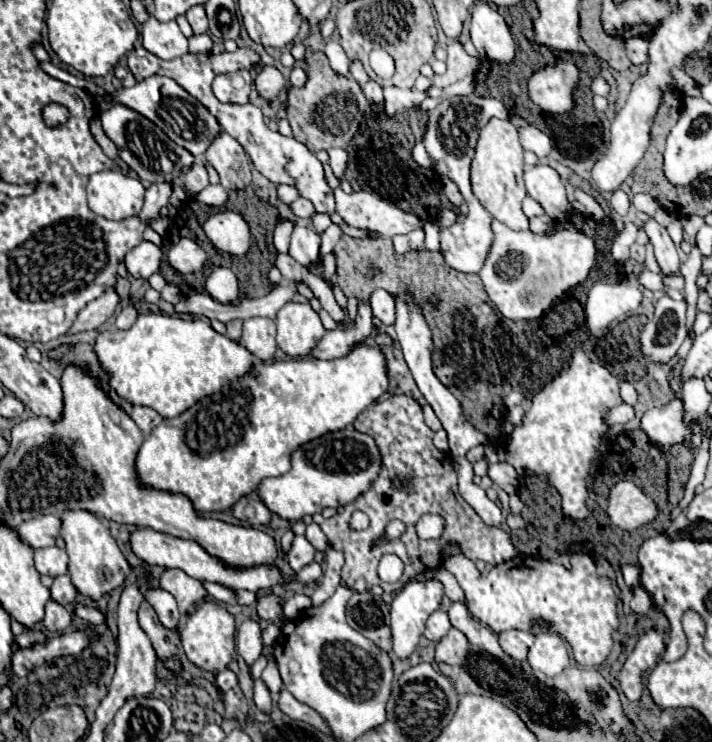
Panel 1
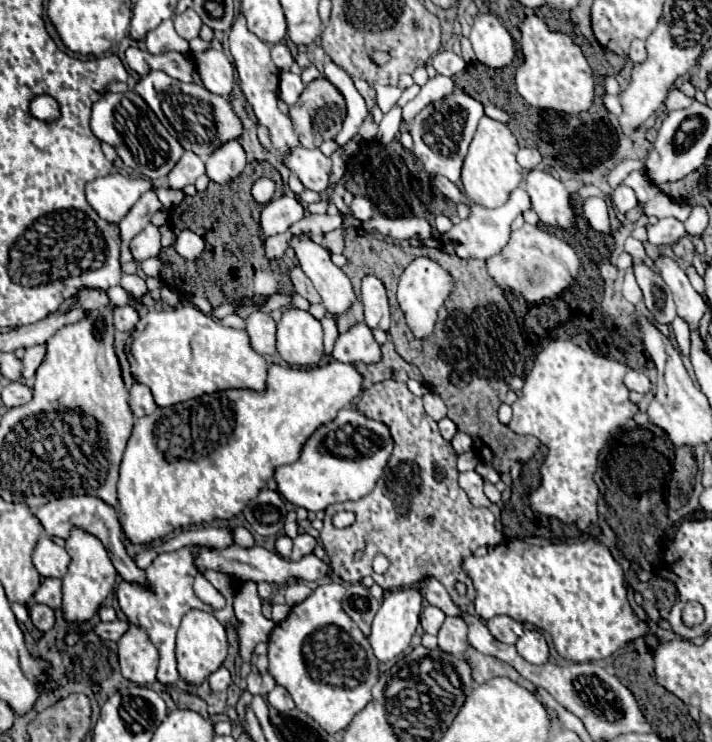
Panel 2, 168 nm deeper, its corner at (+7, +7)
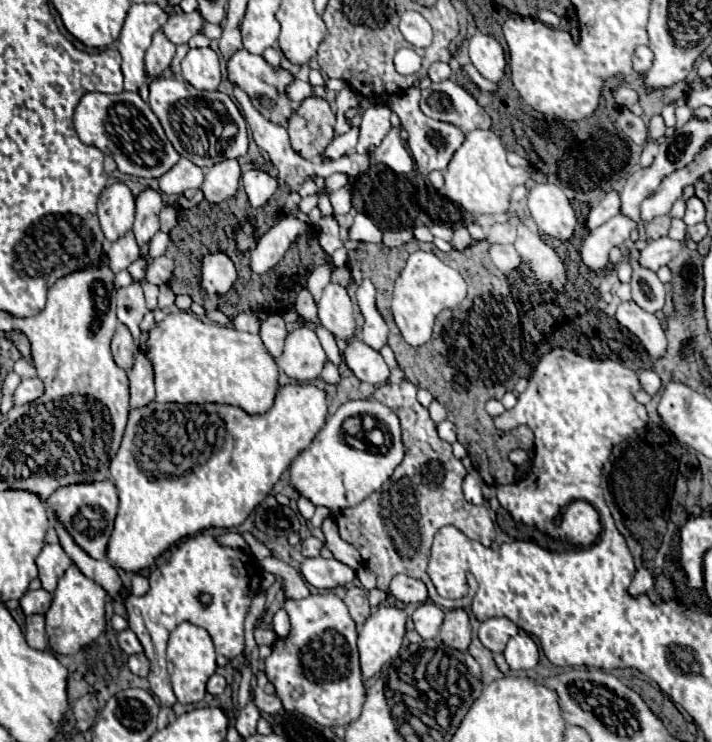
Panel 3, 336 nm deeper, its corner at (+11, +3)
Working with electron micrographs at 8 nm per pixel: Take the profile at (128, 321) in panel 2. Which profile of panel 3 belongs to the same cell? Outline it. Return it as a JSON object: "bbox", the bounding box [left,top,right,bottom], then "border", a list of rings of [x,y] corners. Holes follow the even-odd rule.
{"bbox":[111,325,135,371],"border":[[[119,325],[115,335],[113,335],[113,341],[111,341],[111,351],[113,351],[113,359],[115,363],[129,371],[133,367],[133,351],[135,351],[135,343],[133,343],[133,337],[129,333],[129,329],[125,325]]]}

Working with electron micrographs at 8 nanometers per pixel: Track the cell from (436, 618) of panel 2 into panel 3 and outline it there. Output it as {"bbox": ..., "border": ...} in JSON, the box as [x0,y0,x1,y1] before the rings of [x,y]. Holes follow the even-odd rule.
{"bbox":[411,601,443,639],"border":[[[427,601],[423,605],[419,605],[411,619],[413,619],[413,625],[415,625],[415,631],[423,637],[423,639],[435,639],[439,635],[439,629],[441,629],[441,623],[443,623],[443,609],[437,607],[435,603]]]}

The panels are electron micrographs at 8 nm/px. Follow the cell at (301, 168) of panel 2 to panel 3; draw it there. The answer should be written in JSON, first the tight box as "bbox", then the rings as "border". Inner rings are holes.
{"bbox":[325,125,359,159],"border":[[[351,125],[351,129],[343,135],[337,135],[331,145],[325,149],[325,157],[329,159],[339,159],[343,157],[347,151],[353,151],[355,145],[357,145],[357,139],[359,139],[359,127],[357,125]]]}

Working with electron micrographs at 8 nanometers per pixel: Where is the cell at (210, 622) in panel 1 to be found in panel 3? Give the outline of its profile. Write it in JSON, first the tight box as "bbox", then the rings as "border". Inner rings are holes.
{"bbox":[167,623,217,705],"border":[[[181,623],[169,637],[167,669],[171,675],[175,697],[181,705],[191,705],[191,703],[203,701],[203,697],[207,693],[205,683],[217,669],[215,647],[213,647],[213,641],[209,639],[209,633],[205,629],[193,625],[193,623]]]}

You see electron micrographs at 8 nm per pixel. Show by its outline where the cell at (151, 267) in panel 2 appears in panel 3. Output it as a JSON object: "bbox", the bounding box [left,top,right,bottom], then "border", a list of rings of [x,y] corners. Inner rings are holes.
{"bbox":[147,255,173,285],"border":[[[165,255],[151,259],[149,269],[147,269],[147,281],[155,285],[167,285],[173,273],[173,261]]]}

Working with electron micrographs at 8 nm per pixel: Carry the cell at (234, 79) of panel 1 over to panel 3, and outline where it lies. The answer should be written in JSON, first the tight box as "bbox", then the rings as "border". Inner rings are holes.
{"bbox":[181,47,221,91],"border":[[[211,47],[189,49],[189,53],[181,61],[181,75],[195,89],[215,91],[221,83],[221,67],[217,53]]]}

